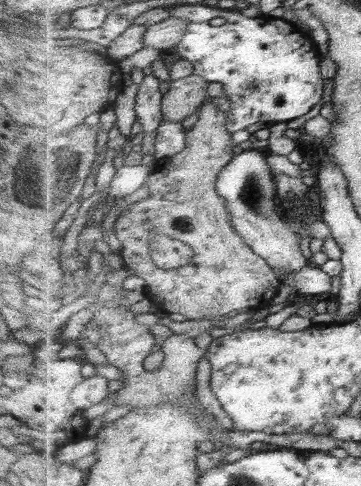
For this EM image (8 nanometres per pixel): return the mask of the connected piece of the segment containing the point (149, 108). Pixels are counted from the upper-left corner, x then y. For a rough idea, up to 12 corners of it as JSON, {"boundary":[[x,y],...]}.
{"boundary":[[146,75],[136,97],[144,155],[155,156],[164,120],[161,80]]}

